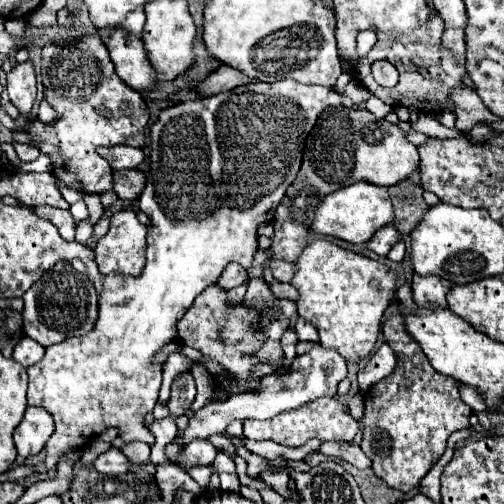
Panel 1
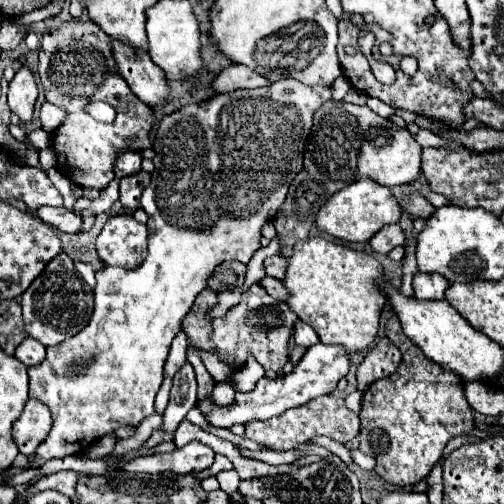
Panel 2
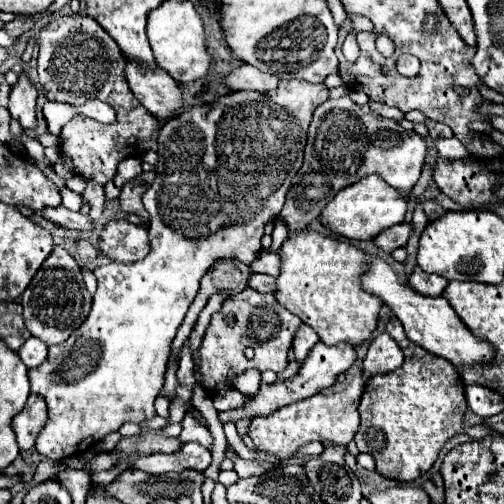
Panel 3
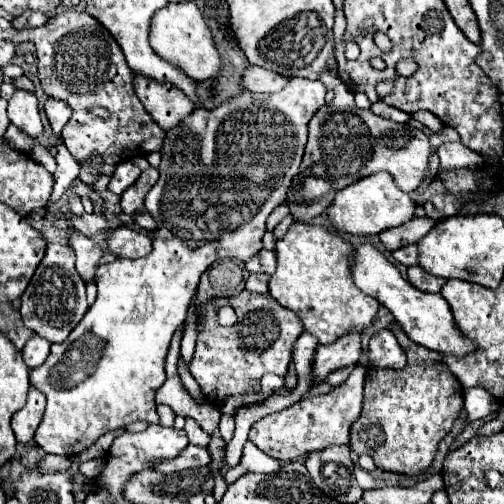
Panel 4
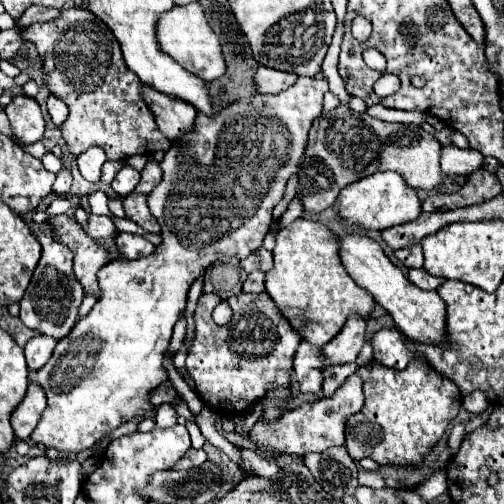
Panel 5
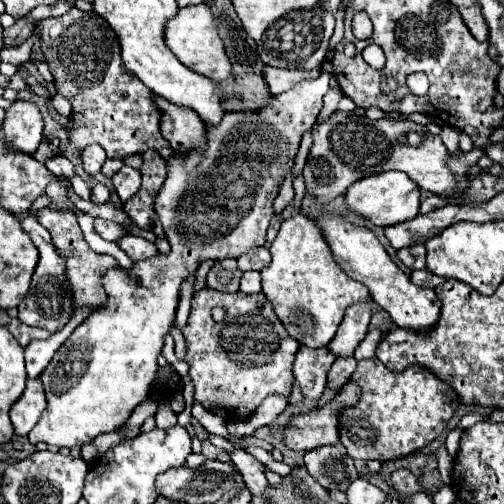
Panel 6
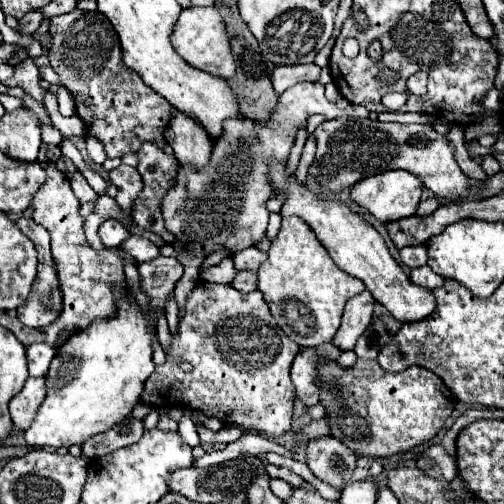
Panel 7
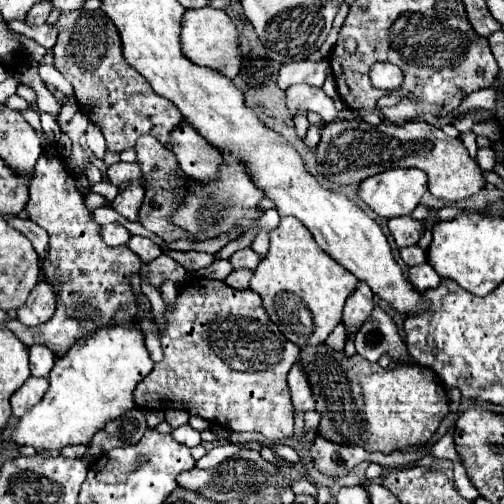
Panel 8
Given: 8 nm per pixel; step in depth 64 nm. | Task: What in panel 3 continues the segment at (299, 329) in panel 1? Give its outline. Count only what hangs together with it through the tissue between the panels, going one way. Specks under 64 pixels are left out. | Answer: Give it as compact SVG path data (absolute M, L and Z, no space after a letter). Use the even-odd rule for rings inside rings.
M300 324L300 328L296 330L296 336L294 336L294 354L296 354L296 360L302 362L306 358L306 354L310 352L310 348L318 342L320 338L316 336L316 332L308 326L308 324Z

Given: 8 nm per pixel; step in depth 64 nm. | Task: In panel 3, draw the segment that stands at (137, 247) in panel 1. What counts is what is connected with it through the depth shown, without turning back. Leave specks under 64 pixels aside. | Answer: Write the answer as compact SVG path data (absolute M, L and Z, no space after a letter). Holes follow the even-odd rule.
M110 220L100 232L98 250L114 262L138 262L150 252L148 230L128 220Z

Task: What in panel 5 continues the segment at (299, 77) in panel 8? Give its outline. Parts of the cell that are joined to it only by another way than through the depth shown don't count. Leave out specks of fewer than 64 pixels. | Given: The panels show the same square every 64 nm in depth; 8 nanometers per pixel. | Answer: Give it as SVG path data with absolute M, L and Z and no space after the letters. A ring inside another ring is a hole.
M258 66L254 84L260 94L278 94L278 92L290 88L296 82L296 78L298 76L290 74L290 72L280 72L280 70L272 70L266 66Z

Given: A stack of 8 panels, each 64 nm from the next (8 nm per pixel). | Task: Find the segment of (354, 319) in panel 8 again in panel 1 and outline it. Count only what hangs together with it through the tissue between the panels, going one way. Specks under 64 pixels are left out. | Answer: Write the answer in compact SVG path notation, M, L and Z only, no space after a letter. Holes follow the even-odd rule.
M316 344L310 352L296 356L292 366L286 372L276 372L276 374L264 376L260 392L236 394L224 402L208 402L202 410L198 410L194 414L194 418L190 418L188 428L178 434L182 440L180 444L186 446L196 438L208 438L212 434L222 434L232 420L248 420L248 418L268 420L280 412L298 408L316 398L322 398L322 396L334 398L338 382L344 378L346 378L346 360L342 360L342 356L336 350L328 350L320 344Z

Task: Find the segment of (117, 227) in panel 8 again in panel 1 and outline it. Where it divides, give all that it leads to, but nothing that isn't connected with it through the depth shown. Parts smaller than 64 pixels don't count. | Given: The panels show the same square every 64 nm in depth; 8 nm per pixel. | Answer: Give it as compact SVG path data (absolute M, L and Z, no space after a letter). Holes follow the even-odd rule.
M38 206L38 208L34 208L34 212L40 218L50 220L58 228L58 232L60 232L60 236L64 240L68 240L68 242L74 240L74 228L76 228L76 224L74 224L74 218L70 216L68 210L58 210L58 208L52 208L52 206Z

